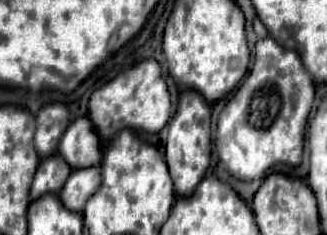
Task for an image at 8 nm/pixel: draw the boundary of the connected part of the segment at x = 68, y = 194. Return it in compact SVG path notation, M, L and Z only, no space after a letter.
M86 167L80 171L74 169L58 197L70 211L82 213L84 203L90 199L96 187L100 187L100 167Z

